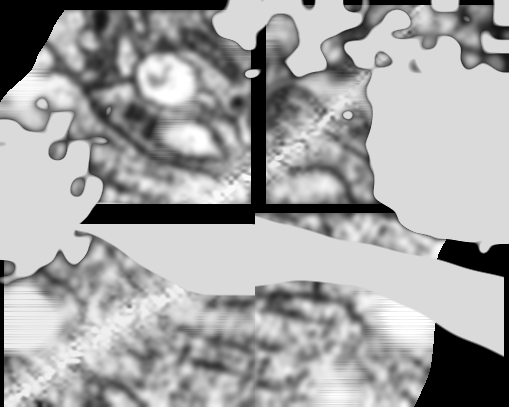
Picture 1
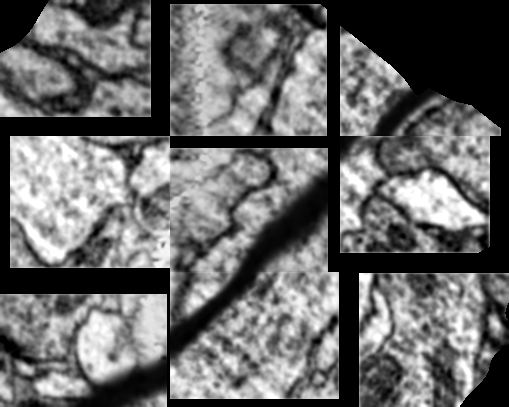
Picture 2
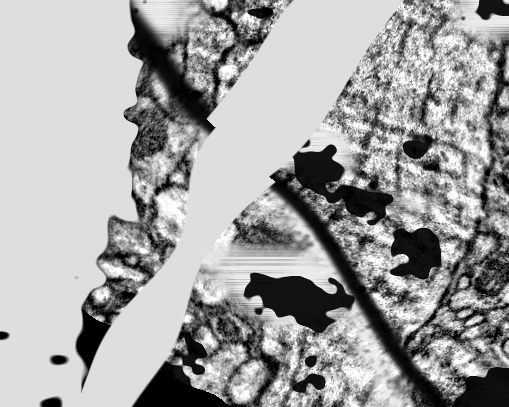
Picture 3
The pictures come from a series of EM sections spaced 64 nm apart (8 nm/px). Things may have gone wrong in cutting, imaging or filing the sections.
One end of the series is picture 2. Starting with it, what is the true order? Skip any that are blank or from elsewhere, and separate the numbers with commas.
2, 1, 3

